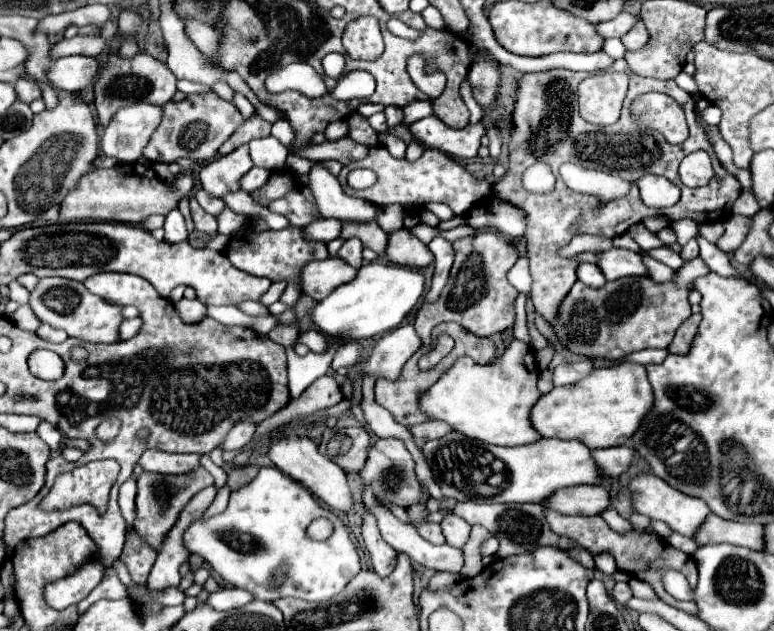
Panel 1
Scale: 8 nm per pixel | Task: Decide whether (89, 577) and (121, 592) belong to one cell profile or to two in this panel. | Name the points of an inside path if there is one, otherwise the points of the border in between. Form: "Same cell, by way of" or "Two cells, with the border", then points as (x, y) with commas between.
Two cells, with the border (75, 607), (79, 601), (85, 599), (101, 582), (104, 567)

